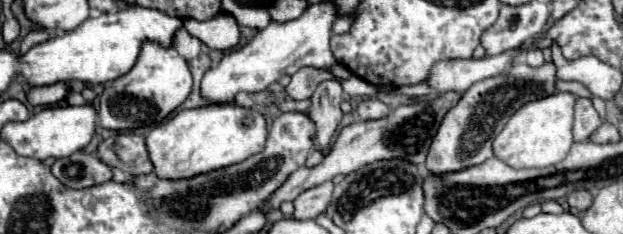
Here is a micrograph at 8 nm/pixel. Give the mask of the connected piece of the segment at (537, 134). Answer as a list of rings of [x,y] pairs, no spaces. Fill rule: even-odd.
[[[554,93],[540,101],[522,105],[506,123],[502,133],[494,139],[494,155],[508,165],[520,167],[548,167],[562,161],[572,145],[572,119],[574,119],[574,93]]]

